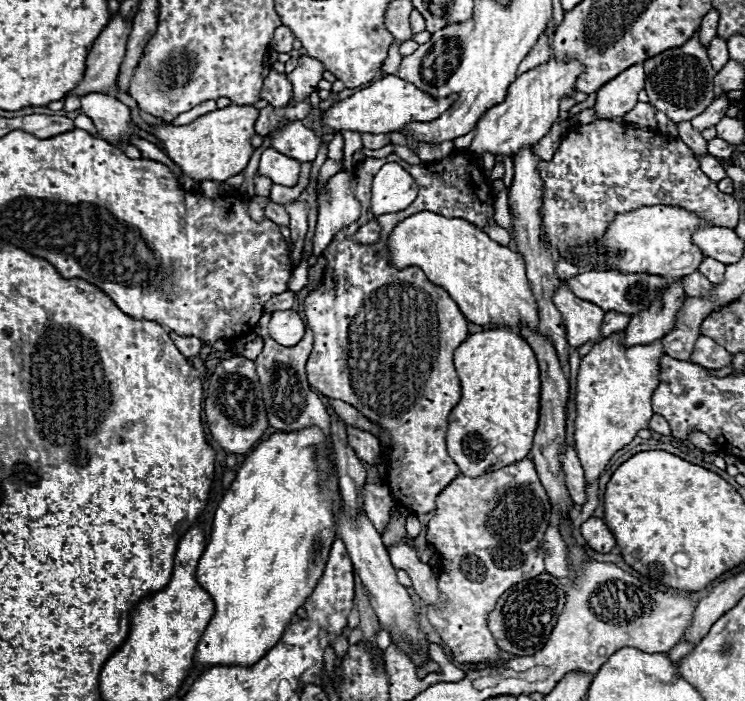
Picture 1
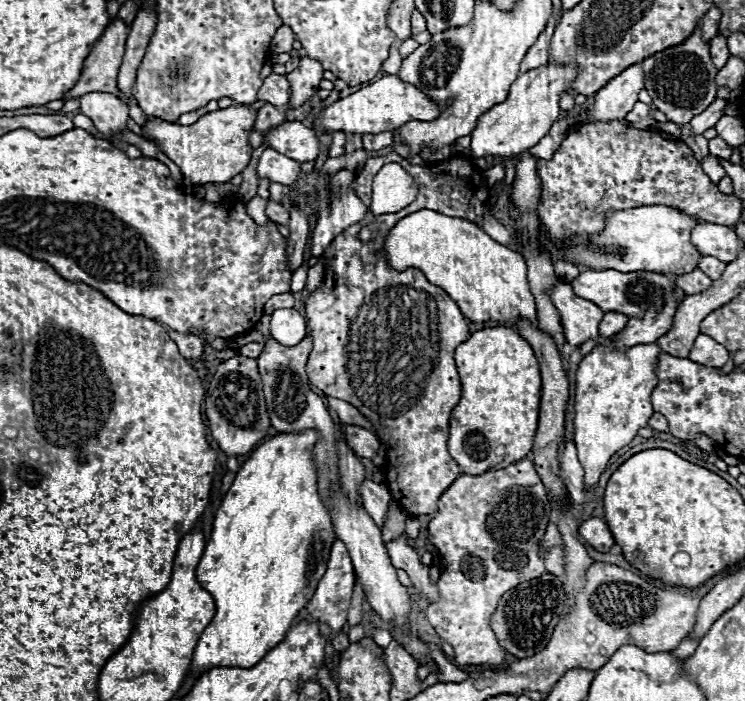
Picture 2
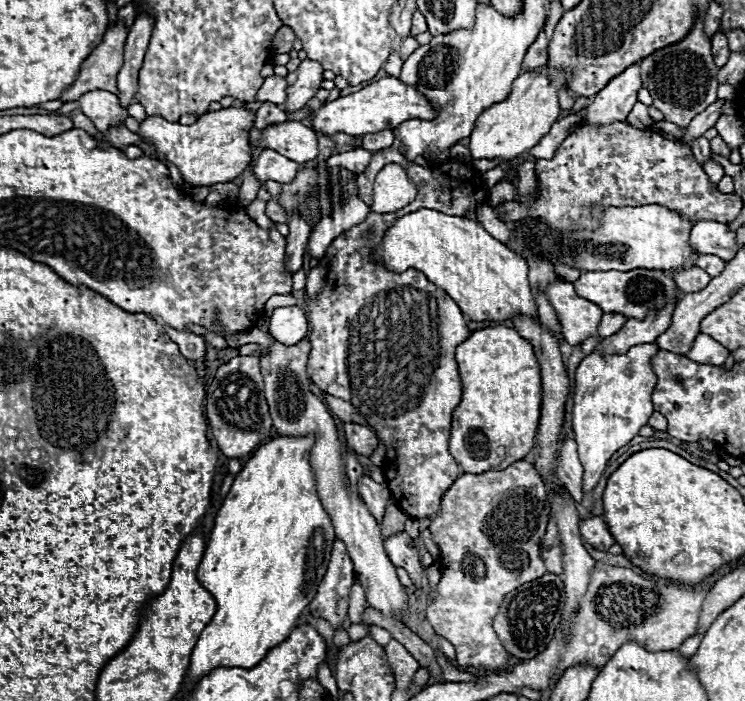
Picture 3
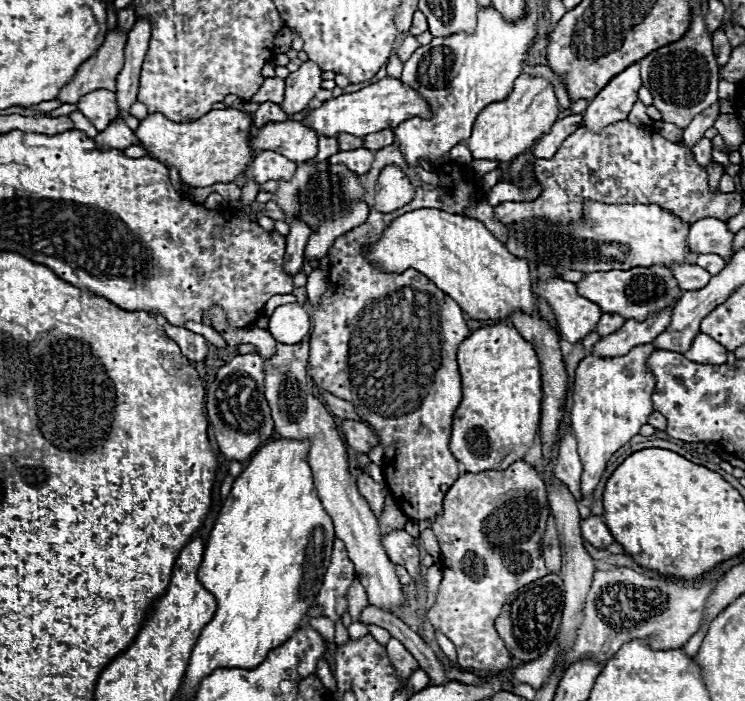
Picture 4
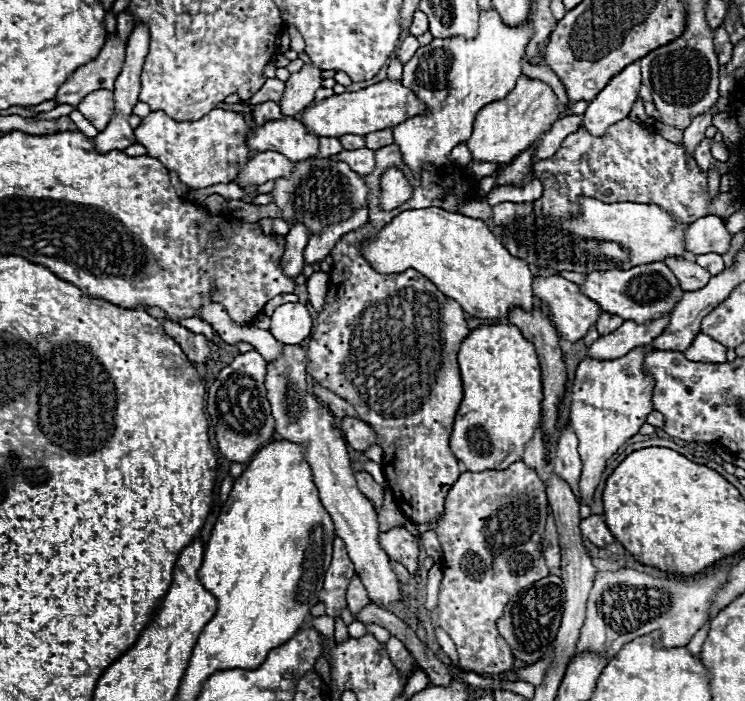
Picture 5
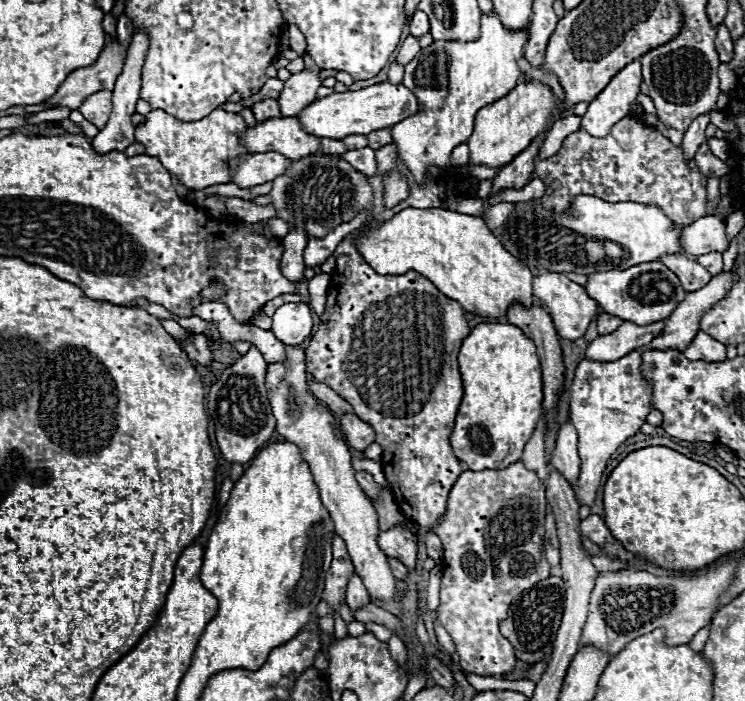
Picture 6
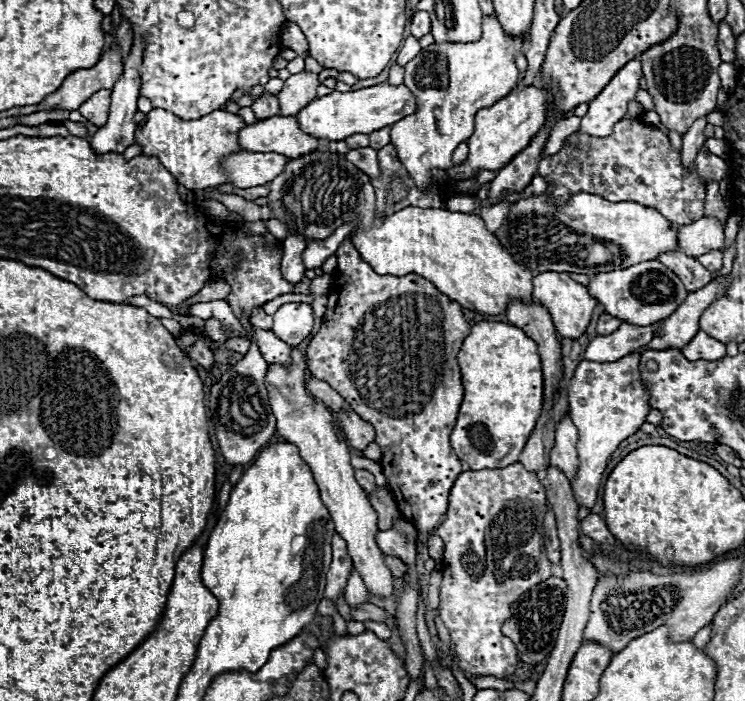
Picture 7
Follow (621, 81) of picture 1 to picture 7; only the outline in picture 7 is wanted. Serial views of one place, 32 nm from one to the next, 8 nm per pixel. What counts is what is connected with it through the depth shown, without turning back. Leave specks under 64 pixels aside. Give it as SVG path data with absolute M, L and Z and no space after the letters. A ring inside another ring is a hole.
M640 60L628 62L610 84L590 102L588 114L582 118L580 132L590 136L610 136L616 122L620 122L628 110L628 102L634 100L640 88Z

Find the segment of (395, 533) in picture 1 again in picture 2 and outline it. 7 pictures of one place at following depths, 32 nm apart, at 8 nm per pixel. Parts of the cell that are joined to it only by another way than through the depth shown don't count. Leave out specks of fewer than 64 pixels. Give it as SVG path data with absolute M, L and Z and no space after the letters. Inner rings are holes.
M390 504L388 508L388 520L382 528L382 540L388 544L396 538L400 538L404 534L404 522L406 522L406 514L396 506L396 504Z

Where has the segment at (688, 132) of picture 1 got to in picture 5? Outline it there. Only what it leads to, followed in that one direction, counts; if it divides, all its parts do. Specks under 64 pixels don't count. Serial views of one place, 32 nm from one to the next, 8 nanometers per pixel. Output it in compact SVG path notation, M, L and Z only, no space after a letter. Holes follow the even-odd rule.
M704 138L704 140L696 146L696 150L694 150L694 160L698 162L698 166L700 166L704 172L710 170L710 168L716 168L720 174L726 174L726 172L728 172L728 166L712 158L712 154L710 154L710 144L712 144L712 140Z

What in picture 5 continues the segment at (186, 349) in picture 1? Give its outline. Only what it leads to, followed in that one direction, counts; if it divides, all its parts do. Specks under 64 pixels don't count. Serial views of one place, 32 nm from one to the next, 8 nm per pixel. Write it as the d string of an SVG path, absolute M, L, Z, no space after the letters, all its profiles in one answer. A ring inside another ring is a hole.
M170 320L164 322L164 330L170 338L174 338L182 352L188 356L190 362L206 362L210 356L210 348L208 348L208 340L202 334L194 334L178 324L172 324Z

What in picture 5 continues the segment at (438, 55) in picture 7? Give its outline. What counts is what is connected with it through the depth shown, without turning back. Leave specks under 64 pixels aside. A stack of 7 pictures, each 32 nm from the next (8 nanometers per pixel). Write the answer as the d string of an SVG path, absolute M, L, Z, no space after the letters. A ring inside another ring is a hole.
M482 10L478 20L480 20L480 26L478 26L476 38L462 38L462 36L434 38L428 46L418 48L418 52L410 58L410 62L404 64L402 84L412 88L416 92L416 96L420 96L420 100L424 100L428 104L428 116L414 116L412 120L404 120L404 124L398 124L394 128L394 142L400 146L400 154L402 154L404 162L410 166L410 170L416 176L420 174L424 164L434 164L434 166L448 164L450 150L470 138L472 122L474 122L478 110L482 110L490 102L506 98L522 74L520 62L524 58L526 44L530 42L532 34L534 34L534 30L532 30L534 10L530 10L528 20L520 26L504 24L496 10Z

